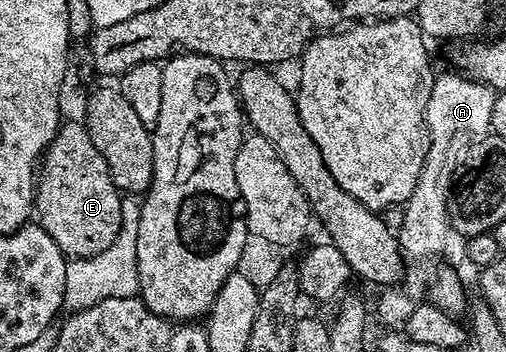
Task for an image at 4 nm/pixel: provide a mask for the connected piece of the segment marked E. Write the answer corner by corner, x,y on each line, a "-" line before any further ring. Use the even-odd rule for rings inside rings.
64,123
55,135
55,141
47,147
45,159
37,172
37,195
33,205
37,213
38,223
57,242
63,255
76,260
84,260
90,256
101,254
101,250
109,250
117,238
123,225
123,200
121,192
111,180
109,166
101,151
97,150
87,129
82,123

